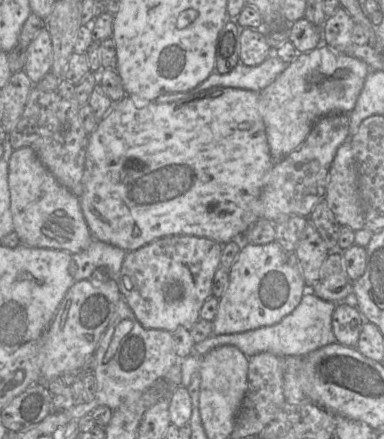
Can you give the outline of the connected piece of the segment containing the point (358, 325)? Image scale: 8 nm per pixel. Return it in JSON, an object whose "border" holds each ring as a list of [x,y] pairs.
{"border":[[[336,303],[332,315],[336,341],[348,347],[356,347],[365,321],[357,307],[346,303]]]}

